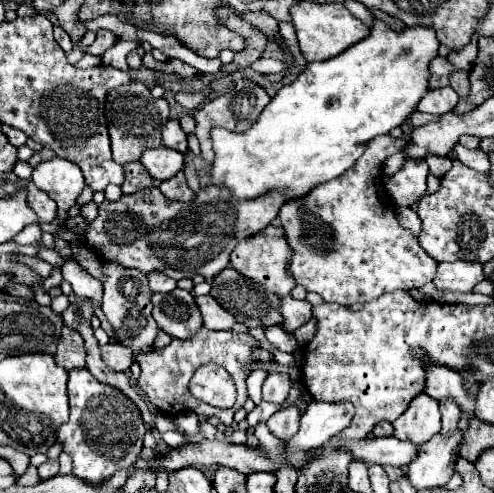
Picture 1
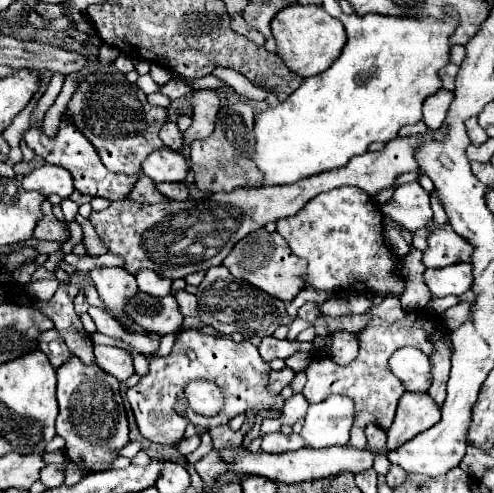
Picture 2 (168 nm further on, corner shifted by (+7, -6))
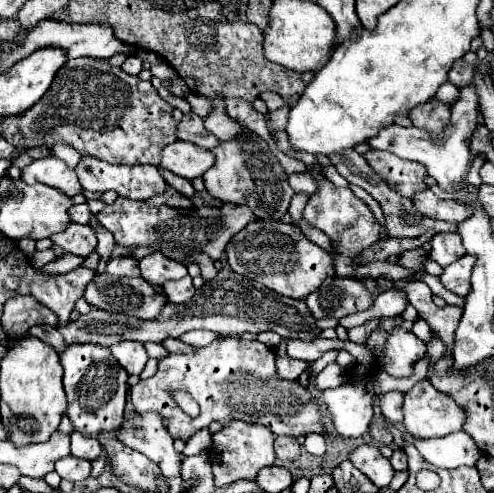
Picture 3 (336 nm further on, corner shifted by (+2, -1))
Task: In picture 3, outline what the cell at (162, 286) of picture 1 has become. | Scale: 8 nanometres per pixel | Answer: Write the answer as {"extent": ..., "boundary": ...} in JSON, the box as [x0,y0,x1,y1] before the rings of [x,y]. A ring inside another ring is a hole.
{"extent":[138,251,188,287],"boundary":[[[154,251],[154,253],[146,255],[144,259],[140,259],[138,267],[140,267],[142,279],[152,281],[160,287],[170,279],[182,279],[182,277],[188,275],[186,265],[182,265],[178,261],[172,261],[172,259],[166,259],[164,255],[158,255],[158,251]]]}

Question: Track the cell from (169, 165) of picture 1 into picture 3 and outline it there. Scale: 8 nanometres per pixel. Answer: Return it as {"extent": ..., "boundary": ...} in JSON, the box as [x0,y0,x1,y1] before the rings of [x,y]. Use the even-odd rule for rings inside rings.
{"extent":[160,141,214,179],"boundary":[[[174,141],[162,149],[160,167],[168,169],[184,179],[202,177],[214,165],[214,155],[208,149],[202,149],[194,143]]]}

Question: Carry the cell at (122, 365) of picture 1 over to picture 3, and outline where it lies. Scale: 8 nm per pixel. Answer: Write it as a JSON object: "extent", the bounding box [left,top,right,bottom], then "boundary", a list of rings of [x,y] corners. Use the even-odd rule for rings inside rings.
{"extent":[110,341,148,375],"boundary":[[[122,341],[122,343],[116,343],[114,347],[110,347],[114,359],[130,373],[130,375],[140,375],[146,361],[148,361],[148,355],[146,355],[146,349],[142,343],[134,343],[134,341]]]}

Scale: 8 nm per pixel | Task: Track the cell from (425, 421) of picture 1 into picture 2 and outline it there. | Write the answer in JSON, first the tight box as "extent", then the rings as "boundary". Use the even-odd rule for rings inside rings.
{"extent":[387,392,441,450],"boundary":[[[405,392],[399,400],[395,420],[387,430],[387,448],[395,450],[397,446],[409,442],[417,434],[429,430],[441,420],[441,408],[429,394]]]}

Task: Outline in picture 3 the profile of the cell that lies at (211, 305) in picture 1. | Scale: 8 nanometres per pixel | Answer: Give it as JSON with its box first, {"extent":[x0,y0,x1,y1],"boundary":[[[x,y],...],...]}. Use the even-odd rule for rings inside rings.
{"extent":[162,275,196,305],"boundary":[[[186,275],[186,277],[180,279],[180,281],[164,283],[164,285],[162,285],[162,291],[166,291],[166,295],[170,295],[170,303],[180,305],[180,303],[190,301],[196,289],[194,289],[194,285],[192,285],[192,277]]]}

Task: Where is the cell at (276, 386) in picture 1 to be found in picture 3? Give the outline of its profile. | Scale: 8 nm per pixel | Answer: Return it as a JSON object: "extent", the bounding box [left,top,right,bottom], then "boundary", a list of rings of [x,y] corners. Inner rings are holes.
{"extent":[276,357,308,381],"boundary":[[[290,357],[276,359],[276,369],[278,369],[280,379],[296,381],[306,371],[306,367],[308,367],[306,361],[296,361],[296,359],[290,359]]]}

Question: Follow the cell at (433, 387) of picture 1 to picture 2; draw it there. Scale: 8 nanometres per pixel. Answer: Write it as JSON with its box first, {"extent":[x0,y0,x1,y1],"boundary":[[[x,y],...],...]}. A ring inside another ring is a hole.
{"extent":[389,346,431,392],"boundary":[[[413,346],[399,348],[389,358],[389,368],[403,382],[407,392],[427,392],[431,384],[431,364],[421,350]]]}

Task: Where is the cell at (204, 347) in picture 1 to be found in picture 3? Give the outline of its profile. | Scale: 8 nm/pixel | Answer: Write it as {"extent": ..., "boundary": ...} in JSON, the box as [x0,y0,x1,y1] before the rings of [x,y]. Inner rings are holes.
{"extent":[130,339,322,441],"boundary":[[[216,339],[206,347],[194,347],[192,353],[170,353],[168,357],[160,359],[158,371],[154,377],[136,383],[130,387],[130,399],[138,413],[158,413],[162,417],[162,423],[172,439],[188,441],[196,431],[208,427],[212,421],[218,421],[226,425],[230,419],[244,419],[244,421],[256,421],[266,425],[276,435],[306,435],[310,431],[322,433],[320,423],[320,407],[312,399],[310,391],[300,387],[296,381],[284,381],[278,379],[276,367],[274,367],[276,355],[272,349],[268,349],[260,341],[240,341],[240,339]],[[170,391],[186,391],[194,397],[194,401],[200,405],[200,415],[194,419],[180,411]]]}

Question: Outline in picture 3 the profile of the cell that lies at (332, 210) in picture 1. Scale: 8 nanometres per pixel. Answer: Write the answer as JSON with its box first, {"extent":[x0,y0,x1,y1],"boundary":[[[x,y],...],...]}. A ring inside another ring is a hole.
{"extent":[302,179,380,259],"boundary":[[[328,179],[326,183],[322,183],[322,187],[318,187],[318,195],[308,199],[302,217],[312,227],[324,231],[336,251],[348,259],[360,257],[360,253],[372,247],[380,237],[380,223],[370,211],[370,207],[362,199],[358,199],[348,187],[334,187]]]}

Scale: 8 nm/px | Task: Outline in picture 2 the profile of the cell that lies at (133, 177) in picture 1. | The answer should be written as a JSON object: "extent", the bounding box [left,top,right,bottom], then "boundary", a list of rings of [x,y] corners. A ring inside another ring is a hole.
{"extent":[129,174,167,204],"boundary":[[[141,174],[139,182],[135,184],[135,188],[129,194],[129,200],[133,202],[143,202],[143,204],[159,204],[159,202],[167,202],[165,196],[161,196],[161,192],[157,192],[155,182],[149,180],[147,176]]]}

